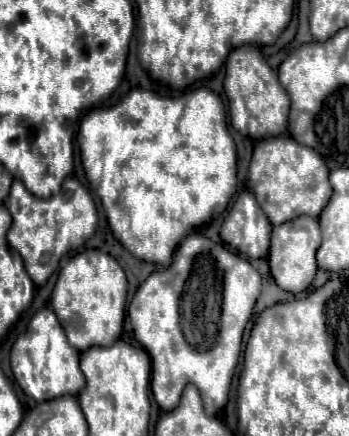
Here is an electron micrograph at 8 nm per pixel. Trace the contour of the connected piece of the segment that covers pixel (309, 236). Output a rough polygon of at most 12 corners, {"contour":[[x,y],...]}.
{"contour":[[318,218],[274,226],[270,274],[292,294],[316,274]]}

